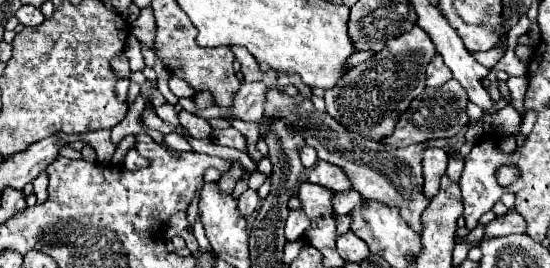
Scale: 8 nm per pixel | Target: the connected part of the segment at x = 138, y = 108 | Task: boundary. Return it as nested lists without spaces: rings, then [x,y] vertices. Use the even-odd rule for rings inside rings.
[[[140,94],[138,96],[138,104],[130,104],[128,106],[128,114],[124,116],[124,120],[118,126],[112,128],[112,142],[114,144],[120,144],[122,138],[128,136],[128,134],[148,134],[154,142],[158,142],[158,144],[162,144],[162,146],[168,148],[168,144],[164,142],[164,134],[162,132],[142,126],[142,110],[144,110],[144,106],[146,106],[146,100]]]

